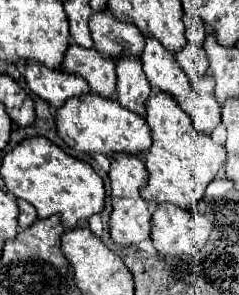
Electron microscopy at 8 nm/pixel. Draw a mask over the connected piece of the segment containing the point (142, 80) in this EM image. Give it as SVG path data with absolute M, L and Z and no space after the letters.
M121 58L117 62L115 100L129 112L145 116L145 104L149 94L151 94L151 86L141 70L141 62L135 58Z

